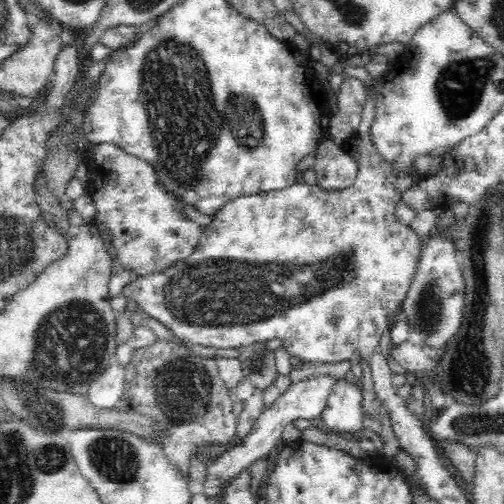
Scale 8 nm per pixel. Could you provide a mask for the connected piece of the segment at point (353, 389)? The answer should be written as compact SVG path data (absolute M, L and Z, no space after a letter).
M340 379L332 385L321 419L333 432L358 432L363 428L361 389Z

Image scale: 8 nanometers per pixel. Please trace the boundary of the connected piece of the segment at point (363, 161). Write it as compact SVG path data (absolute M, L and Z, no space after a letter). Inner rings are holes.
M375 83L367 91L358 130L350 134L350 138L344 140L340 147L342 152L350 155L359 165L357 178L352 186L344 187L344 190L329 192L317 185L308 186L308 184L298 182L283 188L283 190L242 196L226 202L225 205L222 205L221 210L214 214L213 221L205 226L199 244L195 247L192 255L176 262L168 270L155 271L154 274L134 279L126 284L125 288L121 290L121 294L134 301L140 312L167 326L172 330L176 339L187 344L212 346L212 348L241 348L254 343L264 344L267 340L278 338L278 340L282 340L283 347L291 354L294 361L335 363L351 360L353 364L362 363L365 365L367 356L375 352L376 344L382 340L382 334L388 326L388 316L392 312L399 313L402 300L406 296L406 290L410 288L414 264L418 262L419 238L411 229L394 219L396 204L401 203L402 194L396 190L397 172L382 158L369 137L370 126L374 122L376 114L374 94L376 94Z

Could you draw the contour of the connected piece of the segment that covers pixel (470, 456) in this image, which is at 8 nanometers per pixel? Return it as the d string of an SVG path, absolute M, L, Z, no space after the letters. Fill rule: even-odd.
M440 440L438 446L440 446L444 456L448 458L449 463L454 466L456 474L462 478L462 482L471 485L476 470L476 450L451 440Z

